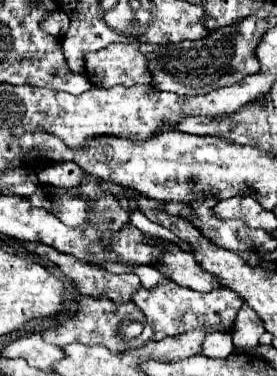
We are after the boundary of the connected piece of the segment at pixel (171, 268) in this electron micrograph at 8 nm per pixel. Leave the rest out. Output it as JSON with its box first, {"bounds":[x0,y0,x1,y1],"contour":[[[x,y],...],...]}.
{"bounds":[154,240,222,292],"contour":[[[162,240],[160,244],[164,244],[164,248],[168,248],[168,256],[164,256],[164,260],[160,260],[160,264],[156,264],[154,268],[160,270],[166,278],[174,280],[176,284],[180,284],[184,288],[192,288],[198,292],[210,292],[210,290],[222,286],[220,280],[216,280],[212,274],[204,272],[196,264],[192,252],[186,252],[168,240]]]}

